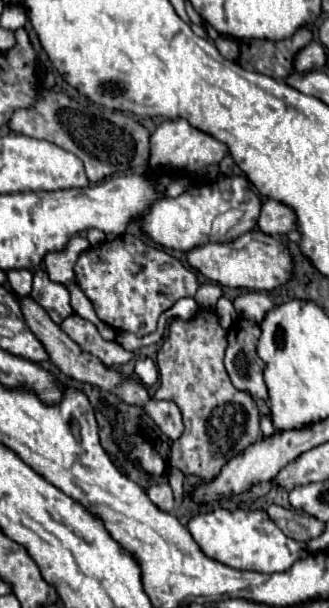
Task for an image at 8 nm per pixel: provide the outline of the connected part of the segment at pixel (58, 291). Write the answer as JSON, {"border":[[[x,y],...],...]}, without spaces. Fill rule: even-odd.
{"border":[[[44,270],[34,272],[34,288],[32,288],[30,296],[34,302],[38,302],[46,310],[46,314],[56,324],[64,322],[64,318],[74,314],[74,310],[70,306],[68,290],[62,284],[52,282]]]}

